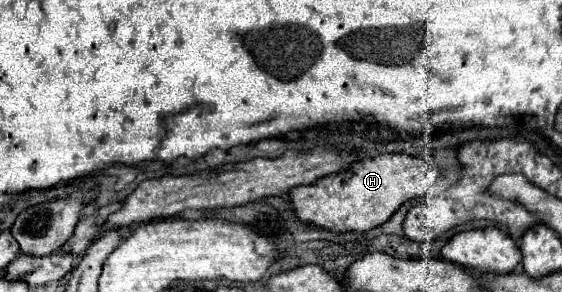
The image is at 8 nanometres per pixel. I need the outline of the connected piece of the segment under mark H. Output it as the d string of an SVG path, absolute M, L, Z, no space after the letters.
M384 153L372 159L356 163L352 169L322 177L308 187L296 187L290 191L298 219L314 223L332 231L368 231L384 221L406 201L424 197L434 177L442 177L440 171L420 157L404 153Z

